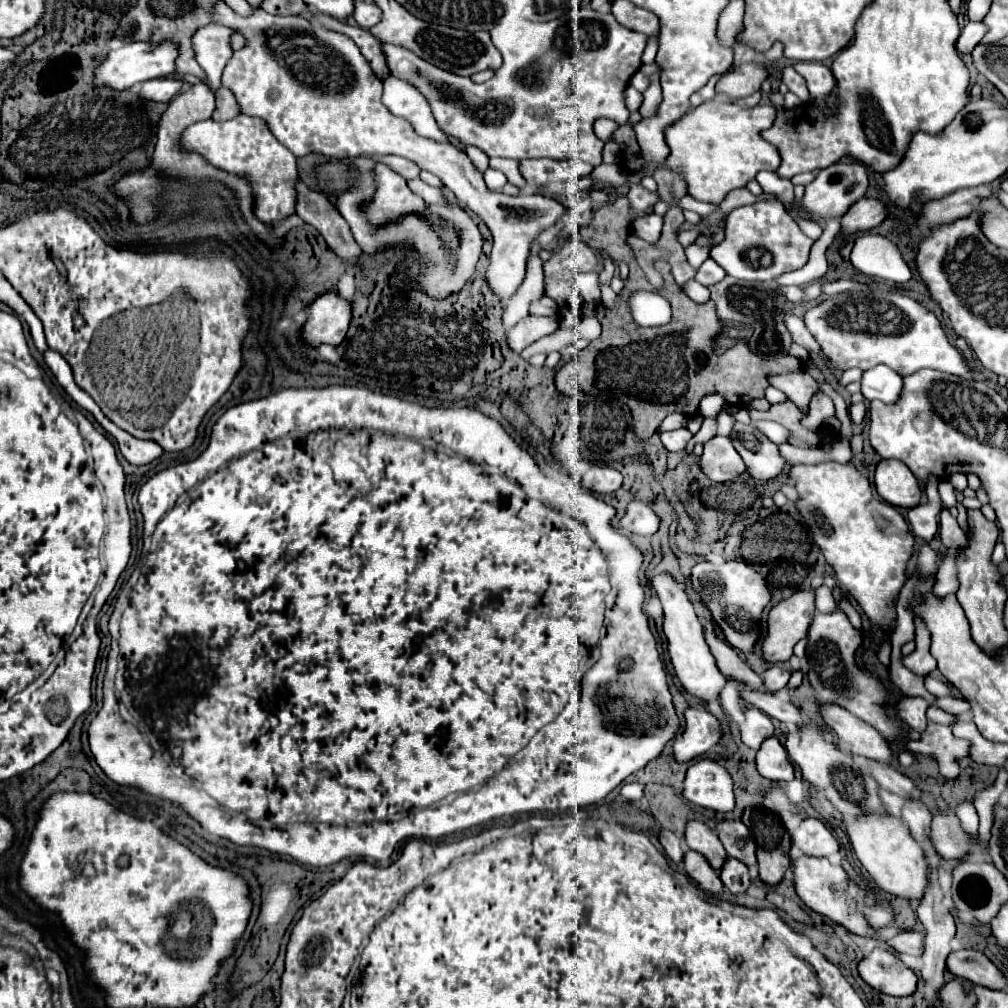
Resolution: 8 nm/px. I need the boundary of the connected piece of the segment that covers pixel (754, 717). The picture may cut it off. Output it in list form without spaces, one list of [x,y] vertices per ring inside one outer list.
[[[747,709],[745,711],[745,723],[741,725],[741,741],[753,749],[759,751],[761,743],[773,735],[773,723],[771,719],[759,711],[759,709]]]

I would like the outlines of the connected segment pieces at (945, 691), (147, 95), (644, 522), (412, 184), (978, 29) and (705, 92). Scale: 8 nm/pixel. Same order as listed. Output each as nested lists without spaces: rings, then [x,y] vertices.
[[[931,676],[924,677],[925,688],[936,697],[952,696],[947,685]]]
[[[159,77],[143,83],[139,91],[141,101],[171,101],[183,89],[183,81],[177,77]]]
[[[631,501],[625,517],[619,521],[619,527],[625,533],[639,533],[639,535],[651,537],[659,529],[659,517],[649,505],[641,501]]]
[[[413,179],[413,181],[407,181],[407,183],[409,183],[409,189],[413,189],[413,193],[417,193],[421,199],[425,199],[425,203],[433,203],[433,205],[443,205],[445,203],[443,193],[435,187],[429,187],[421,179]]]
[[[969,21],[965,25],[965,29],[961,31],[961,35],[959,35],[957,51],[959,53],[971,53],[973,47],[981,43],[981,39],[985,37],[985,33],[987,33],[987,25],[983,21]]]
[[[720,75],[712,76],[703,89],[699,89],[697,93],[691,95],[691,107],[697,107],[697,105],[711,101],[716,96],[717,91],[715,90],[715,86],[719,78]]]

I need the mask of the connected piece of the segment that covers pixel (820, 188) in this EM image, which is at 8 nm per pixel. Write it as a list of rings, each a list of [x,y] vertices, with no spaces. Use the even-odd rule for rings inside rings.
[[[839,161],[835,165],[829,165],[829,167],[821,169],[817,179],[805,187],[805,197],[803,197],[803,205],[801,207],[807,213],[801,213],[797,203],[795,203],[795,209],[797,209],[797,213],[803,219],[807,219],[809,213],[811,215],[819,215],[821,219],[843,217],[847,213],[847,209],[865,195],[867,187],[869,187],[869,169],[867,169],[867,165],[863,165],[859,161],[851,161],[851,163],[841,163]]]

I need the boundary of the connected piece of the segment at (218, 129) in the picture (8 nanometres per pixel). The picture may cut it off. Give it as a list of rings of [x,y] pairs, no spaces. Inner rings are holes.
[[[239,115],[229,121],[199,121],[185,129],[183,147],[203,155],[215,167],[245,175],[255,191],[255,215],[263,223],[277,223],[295,213],[295,183],[299,177],[295,155],[275,139],[263,119]]]

